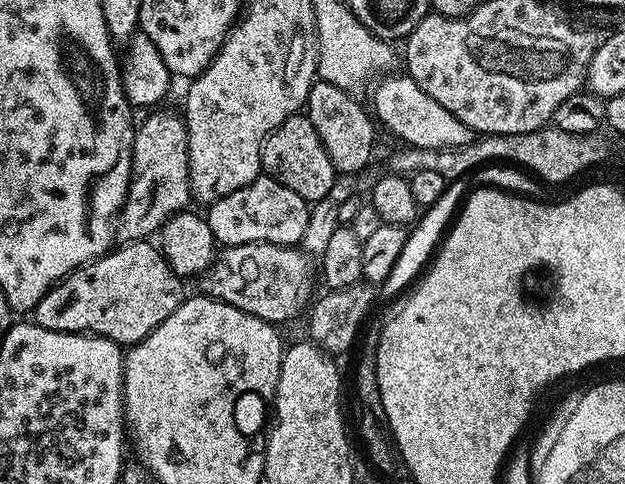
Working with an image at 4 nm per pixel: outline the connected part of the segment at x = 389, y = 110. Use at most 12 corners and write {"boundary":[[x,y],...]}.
{"boundary":[[407,73],[376,80],[372,114],[402,144],[459,149],[475,132]]}

